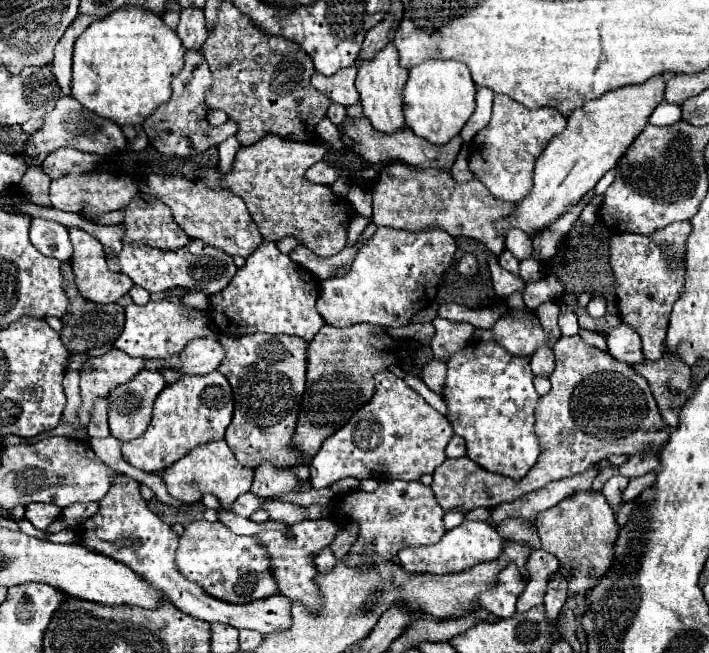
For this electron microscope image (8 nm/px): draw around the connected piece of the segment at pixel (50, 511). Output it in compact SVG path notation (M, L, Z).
M32 502L32 504L26 506L26 516L24 516L24 518L30 520L34 528L46 532L48 526L50 526L60 514L62 514L62 508L58 508L58 506L54 506L54 504L36 504L36 502Z

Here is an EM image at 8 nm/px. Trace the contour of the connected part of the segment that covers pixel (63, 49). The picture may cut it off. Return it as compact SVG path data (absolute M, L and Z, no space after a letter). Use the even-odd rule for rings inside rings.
M76 16L76 20L70 24L70 28L64 32L60 42L54 48L54 62L52 62L52 72L56 76L58 86L62 88L62 94L70 96L72 94L72 48L76 38L94 22L94 16Z

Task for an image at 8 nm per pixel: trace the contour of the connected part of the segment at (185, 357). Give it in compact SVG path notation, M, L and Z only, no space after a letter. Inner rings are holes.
M196 338L186 346L186 350L180 356L170 360L148 360L146 368L174 368L184 374L208 374L214 372L222 360L224 348L220 346L218 338Z

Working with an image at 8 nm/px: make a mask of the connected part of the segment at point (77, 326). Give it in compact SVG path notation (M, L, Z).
M70 262L62 264L62 274L68 280L66 292L68 292L68 300L70 300L70 308L68 308L66 316L62 318L64 330L60 332L64 346L72 354L84 354L92 348L102 348L102 346L114 344L114 340L124 330L124 308L120 304L96 304L96 302L82 298L82 294L76 288L76 282L74 282L74 272L70 268Z

